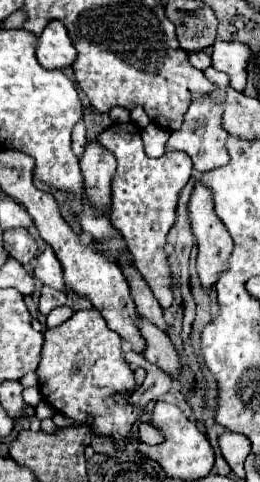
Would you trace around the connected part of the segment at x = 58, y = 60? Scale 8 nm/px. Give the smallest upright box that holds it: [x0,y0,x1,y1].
[37,21,77,69]

